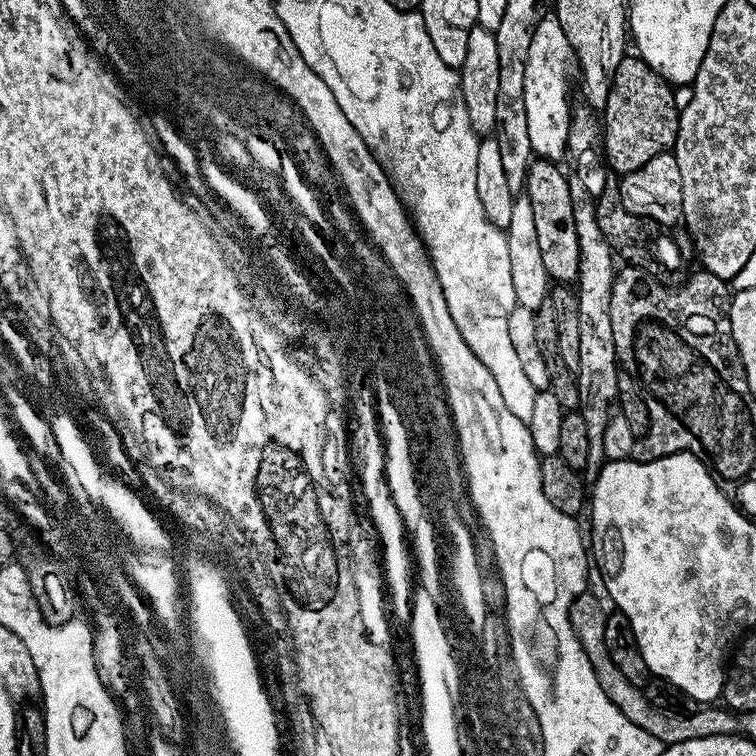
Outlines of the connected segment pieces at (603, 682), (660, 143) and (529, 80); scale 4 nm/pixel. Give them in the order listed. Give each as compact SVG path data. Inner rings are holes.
M585 590L570 606L570 622L572 629L576 631L576 636L580 640L582 650L590 658L594 670L598 674L598 682L602 690L606 690L606 698L634 722L634 726L646 730L646 734L654 734L666 746L677 744L678 742L690 742L690 738L714 738L715 736L735 736L741 731L742 724L737 713L724 706L700 706L693 710L680 710L675 714L669 714L665 709L655 708L644 696L644 689L626 682L622 670L614 666L614 658L610 658L610 650L606 650L606 622L608 612L605 601L594 598L590 590Z
M626 54L618 64L610 94L607 95L606 106L602 109L602 154L607 167L615 175L618 173L618 176L625 176L641 169L651 158L675 147L679 125L675 89L643 59L634 54Z
M544 22L537 23L530 42L529 58L526 61L525 100L530 146L533 153L542 160L563 161L568 150L570 118L573 110L573 105L571 103L568 104L568 60L570 64L568 39L560 31L560 25L555 22L549 22L549 24L544 24Z

